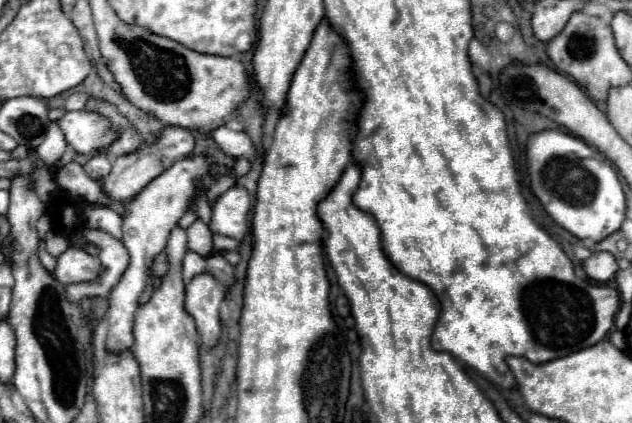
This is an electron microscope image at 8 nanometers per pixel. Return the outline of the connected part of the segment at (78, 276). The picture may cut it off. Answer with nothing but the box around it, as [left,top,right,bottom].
[53,246,101,286]

